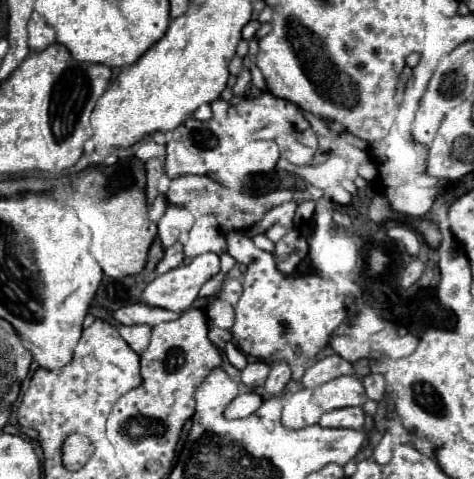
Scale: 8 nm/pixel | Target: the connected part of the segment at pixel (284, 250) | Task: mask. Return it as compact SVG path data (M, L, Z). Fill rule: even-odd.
M289 230L277 244L273 256L277 258L277 266L285 270L285 274L291 274L295 266L307 256L309 242L303 238L299 230Z

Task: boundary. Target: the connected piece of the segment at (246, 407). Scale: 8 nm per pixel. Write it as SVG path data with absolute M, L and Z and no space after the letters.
M243 392L243 394L239 394L229 406L227 406L227 410L225 410L225 416L227 418L245 418L245 416L249 416L249 414L253 414L259 406L263 404L263 398L259 396L259 394L255 394L255 392Z

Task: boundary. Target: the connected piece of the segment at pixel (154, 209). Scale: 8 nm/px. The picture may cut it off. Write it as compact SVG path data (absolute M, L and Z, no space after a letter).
M165 194L157 196L157 198L153 200L153 204L151 204L151 210L149 210L149 218L151 218L153 222L157 222L157 220L163 216L163 212L167 210L167 206L169 206L169 202L165 202Z

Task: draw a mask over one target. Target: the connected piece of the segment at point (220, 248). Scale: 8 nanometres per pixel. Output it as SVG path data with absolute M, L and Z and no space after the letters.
M211 214L197 218L193 228L189 230L189 236L185 242L185 254L189 258L193 258L193 256L199 256L203 252L223 254L225 250L227 250L227 242L219 230L217 218L213 218Z

